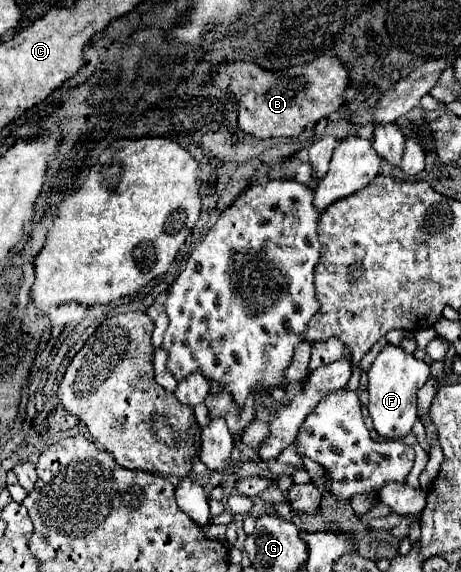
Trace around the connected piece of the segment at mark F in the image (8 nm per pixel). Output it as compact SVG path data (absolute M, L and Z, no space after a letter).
M386 345L368 369L368 413L374 421L374 431L390 441L402 441L416 421L416 393L430 377L430 367L404 353L396 345Z

